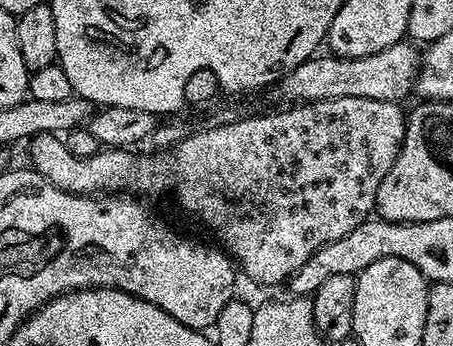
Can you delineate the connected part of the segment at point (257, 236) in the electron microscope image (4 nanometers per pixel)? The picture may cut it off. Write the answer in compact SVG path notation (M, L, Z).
M345 97L344 99L328 99L327 101L308 101L305 103L294 103L289 107L282 107L282 110L279 113L262 113L259 117L253 117L253 115L247 115L245 117L241 117L239 121L236 123L228 123L224 127L212 127L211 129L207 129L205 127L199 128L200 131L192 131L188 134L187 137L183 137L181 139L175 140L175 145L171 147L171 149L166 149L163 153L134 153L138 151L131 151L129 148L124 149L116 149L116 148L105 148L100 149L98 153L94 156L86 156L80 157L74 155L72 152L68 151L68 147L65 142L57 135L53 133L41 133L40 135L31 138L27 148L30 153L30 161L29 164L31 168L34 168L38 174L41 175L42 178L48 179L50 183L54 187L59 187L60 190L68 191L72 194L82 194L85 193L87 195L96 195L99 193L115 193L118 195L137 195L139 198L147 199L146 197L162 197L165 193L171 193L172 196L178 200L178 205L183 209L186 213L195 213L196 216L199 217L200 220L203 221L204 224L210 228L210 233L215 237L213 240L217 242L219 246L225 252L230 254L231 260L237 265L237 268L252 281L260 284L260 285L278 285L280 283L285 284L291 277L292 274L295 273L300 267L304 265L312 257L312 255L320 249L320 247L327 245L330 242L336 242L337 239L342 239L344 235L348 235L349 231L354 231L356 227L360 225L360 223L366 221L375 210L375 195L376 191L379 190L379 184L384 179L384 175L388 175L388 171L392 167L392 163L396 163L396 155L400 155L400 147L404 143L404 131L406 130L406 119L408 116L407 110L403 106L399 104L397 101L385 101L384 99L352 99L351 97Z

